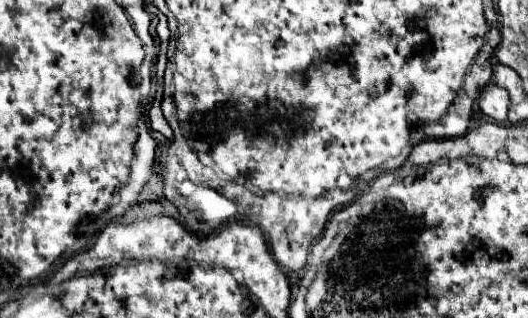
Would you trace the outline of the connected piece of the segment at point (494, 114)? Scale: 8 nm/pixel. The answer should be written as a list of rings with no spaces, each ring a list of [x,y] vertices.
[[[490,83],[486,89],[482,89],[480,109],[484,115],[492,117],[494,121],[504,123],[508,121],[508,107],[510,107],[510,95],[502,87]]]

